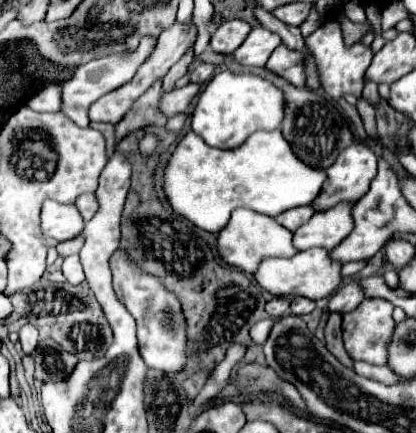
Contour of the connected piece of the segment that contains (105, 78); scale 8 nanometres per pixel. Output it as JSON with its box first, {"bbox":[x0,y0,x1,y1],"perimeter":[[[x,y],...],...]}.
{"bbox":[59,37,157,127],"perimeter":[[[145,37],[145,39],[141,39],[137,51],[133,51],[133,53],[103,57],[103,59],[95,59],[95,61],[89,61],[89,63],[85,63],[85,65],[77,67],[71,79],[59,83],[59,93],[61,93],[61,113],[67,115],[67,117],[69,117],[73,123],[77,123],[79,127],[87,127],[87,125],[89,125],[89,117],[87,117],[89,105],[91,105],[93,101],[97,101],[101,95],[105,95],[105,93],[109,93],[109,91],[121,87],[123,83],[127,83],[127,81],[135,75],[137,67],[149,57],[149,53],[153,51],[155,43],[157,43],[157,39]]]}

